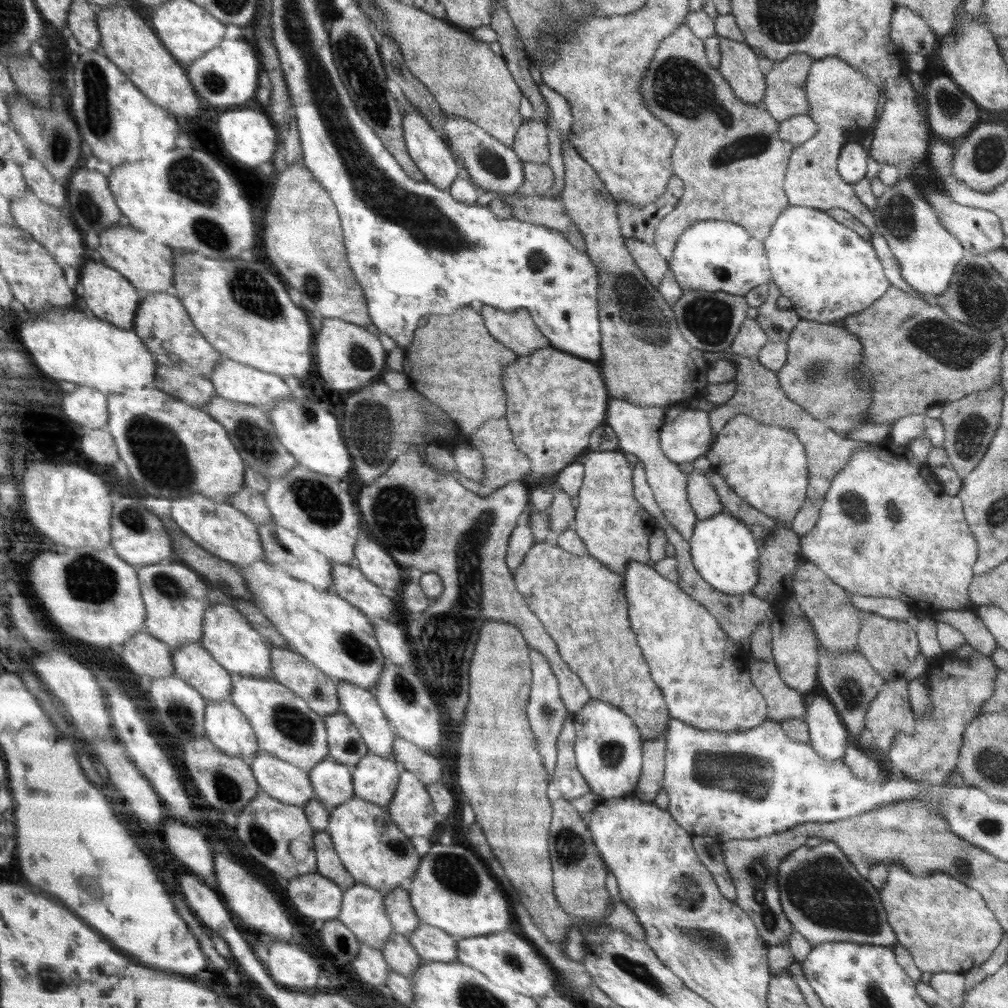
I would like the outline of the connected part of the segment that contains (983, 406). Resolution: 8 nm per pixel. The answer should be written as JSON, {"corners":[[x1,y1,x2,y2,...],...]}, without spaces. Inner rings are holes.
{"corners":[[999,379,988,389,982,392,971,392,966,396,950,401,942,405,943,413,940,415,944,427,944,449,951,463,951,468,954,469,958,476,966,478,972,472,976,465,985,456,985,452,991,443,992,437,995,435,996,429,1000,426,1001,410,1003,407,1003,388,999,383]]}

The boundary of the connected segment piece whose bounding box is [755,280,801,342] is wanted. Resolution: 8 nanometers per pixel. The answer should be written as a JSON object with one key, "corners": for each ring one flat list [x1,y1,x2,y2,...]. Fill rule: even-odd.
{"corners":[[772,280,767,282,768,298,764,304,758,306,759,316,755,319,758,326,762,327,770,342,786,342,792,329,800,322,800,316,792,308,780,310,776,306,776,300,781,292]]}

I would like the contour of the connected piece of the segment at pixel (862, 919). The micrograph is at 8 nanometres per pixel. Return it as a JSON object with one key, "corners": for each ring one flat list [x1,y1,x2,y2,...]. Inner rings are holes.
{"corners":[[833,842,793,850,777,869,780,902,793,930,814,947,825,942,854,942,894,949,898,943,887,921,879,890,870,884]]}

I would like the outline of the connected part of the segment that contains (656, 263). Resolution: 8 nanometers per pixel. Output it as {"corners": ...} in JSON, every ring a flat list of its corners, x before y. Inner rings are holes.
{"corners":[[626,238,624,239,624,248,628,250,630,258,634,260,636,266,644,273,648,282,652,286,660,286,662,277,669,269,669,264,657,252,654,244,650,245,634,238]]}

